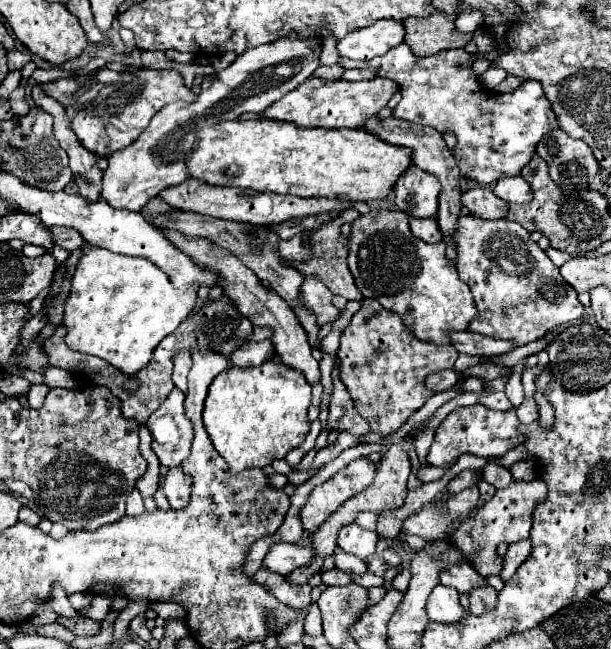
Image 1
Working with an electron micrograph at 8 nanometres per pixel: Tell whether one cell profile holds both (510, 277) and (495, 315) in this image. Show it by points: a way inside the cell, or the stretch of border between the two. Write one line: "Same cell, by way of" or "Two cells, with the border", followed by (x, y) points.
Same cell, by way of (498, 297)

